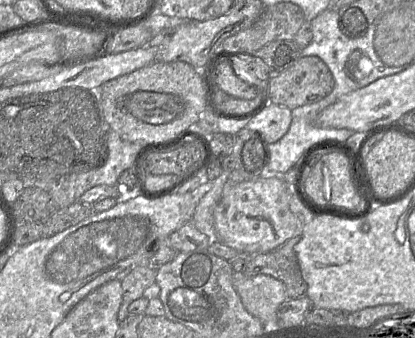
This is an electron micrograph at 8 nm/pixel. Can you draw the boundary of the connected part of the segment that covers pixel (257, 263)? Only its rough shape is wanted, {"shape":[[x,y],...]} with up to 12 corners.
{"shape":[[302,233],[253,255],[245,276],[268,275],[286,300],[306,295],[295,254]]}

